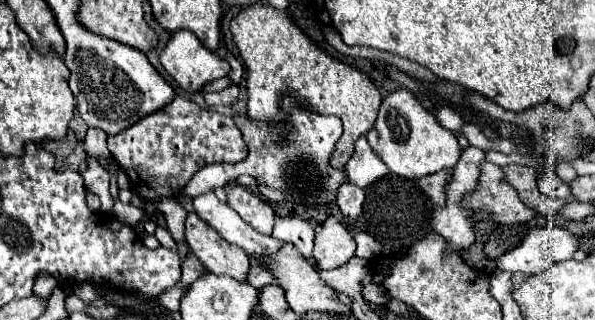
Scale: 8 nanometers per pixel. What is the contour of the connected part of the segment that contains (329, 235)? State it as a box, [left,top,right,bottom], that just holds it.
[313,218,355,270]

